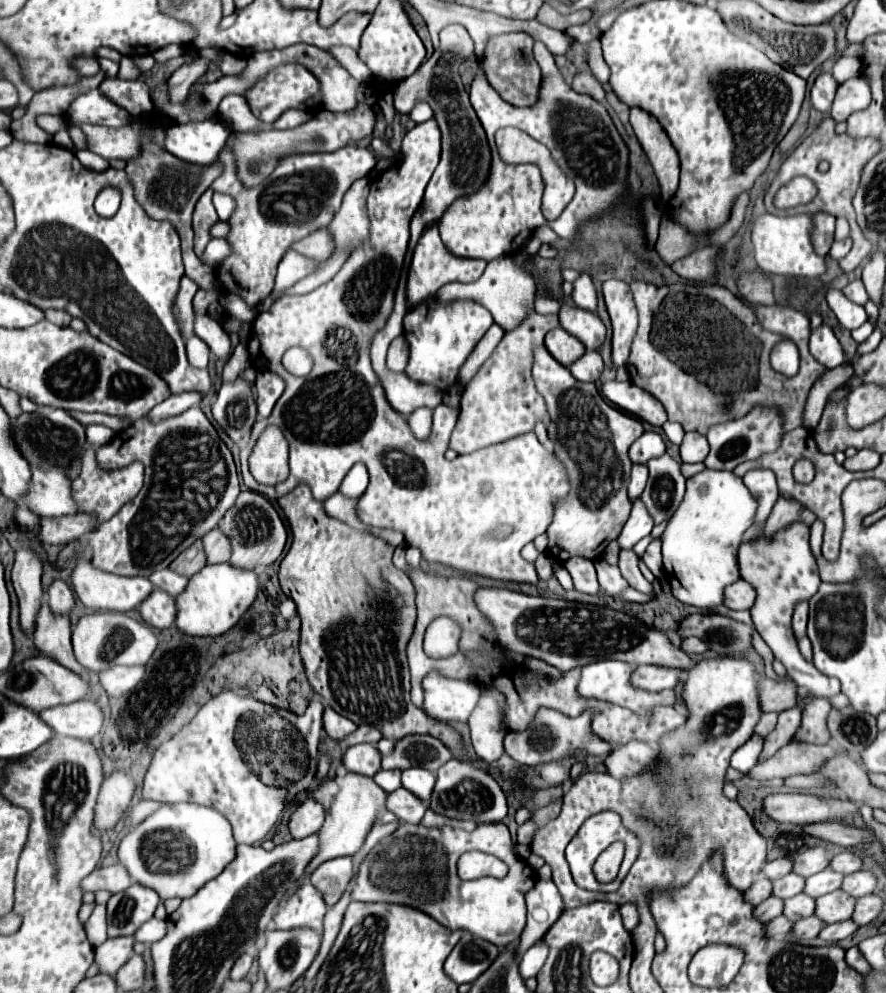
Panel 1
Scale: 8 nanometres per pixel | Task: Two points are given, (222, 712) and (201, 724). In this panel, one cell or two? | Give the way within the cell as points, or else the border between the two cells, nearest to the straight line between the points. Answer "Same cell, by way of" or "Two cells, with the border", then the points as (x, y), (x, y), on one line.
Same cell, by way of (215, 708)

